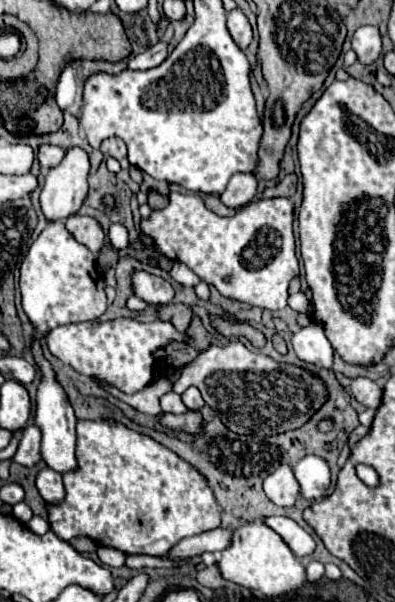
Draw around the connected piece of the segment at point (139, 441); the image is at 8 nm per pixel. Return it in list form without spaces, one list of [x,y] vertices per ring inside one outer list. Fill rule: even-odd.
[[[77,421],[77,461],[79,469],[63,475],[67,501],[61,505],[47,505],[51,531],[63,541],[83,535],[97,545],[113,547],[127,555],[165,557],[181,539],[221,523],[219,507],[207,481],[173,451],[121,423]]]

